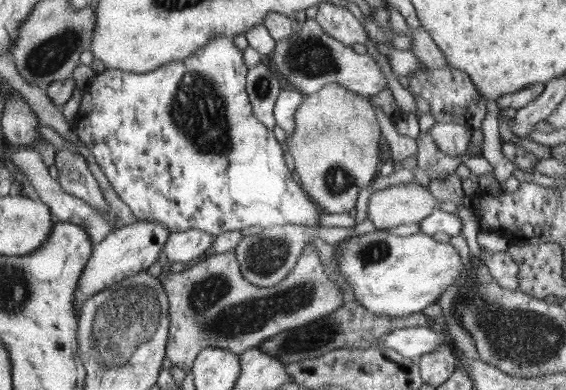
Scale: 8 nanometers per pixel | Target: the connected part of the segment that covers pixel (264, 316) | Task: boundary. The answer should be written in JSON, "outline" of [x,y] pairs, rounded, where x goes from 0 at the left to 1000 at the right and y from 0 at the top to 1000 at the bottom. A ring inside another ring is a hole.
{"outline":[[[548,621],[532,649],[521,687],[511,705],[482,731],[482,736],[458,736],[440,726],[422,687],[422,674],[413,654],[413,638],[403,649],[373,651],[355,674],[341,685],[314,685],[299,695],[284,697],[279,715],[293,738],[302,792],[299,818],[302,838],[297,859],[295,913],[309,941],[323,946],[334,959],[341,946],[341,928],[348,908],[362,892],[394,892],[429,905],[436,895],[461,885],[461,877],[479,867],[482,859],[496,856],[496,849],[514,849],[525,838],[539,838],[546,828],[560,826],[560,818],[574,815],[592,795],[608,782],[610,746],[624,751],[624,736],[610,721],[610,710],[592,692],[597,705],[595,728],[585,723],[564,664],[555,628]]]}

